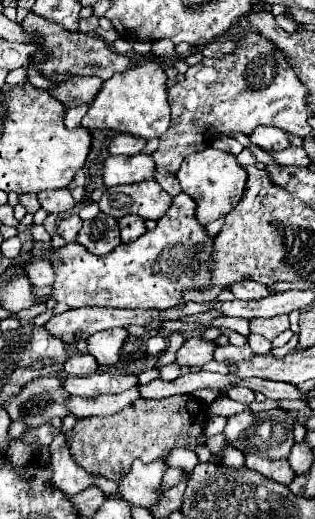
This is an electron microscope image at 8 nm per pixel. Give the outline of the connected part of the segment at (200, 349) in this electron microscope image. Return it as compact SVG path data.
M194 336L180 346L180 350L176 352L176 362L182 366L204 366L214 358L216 348L216 342Z

